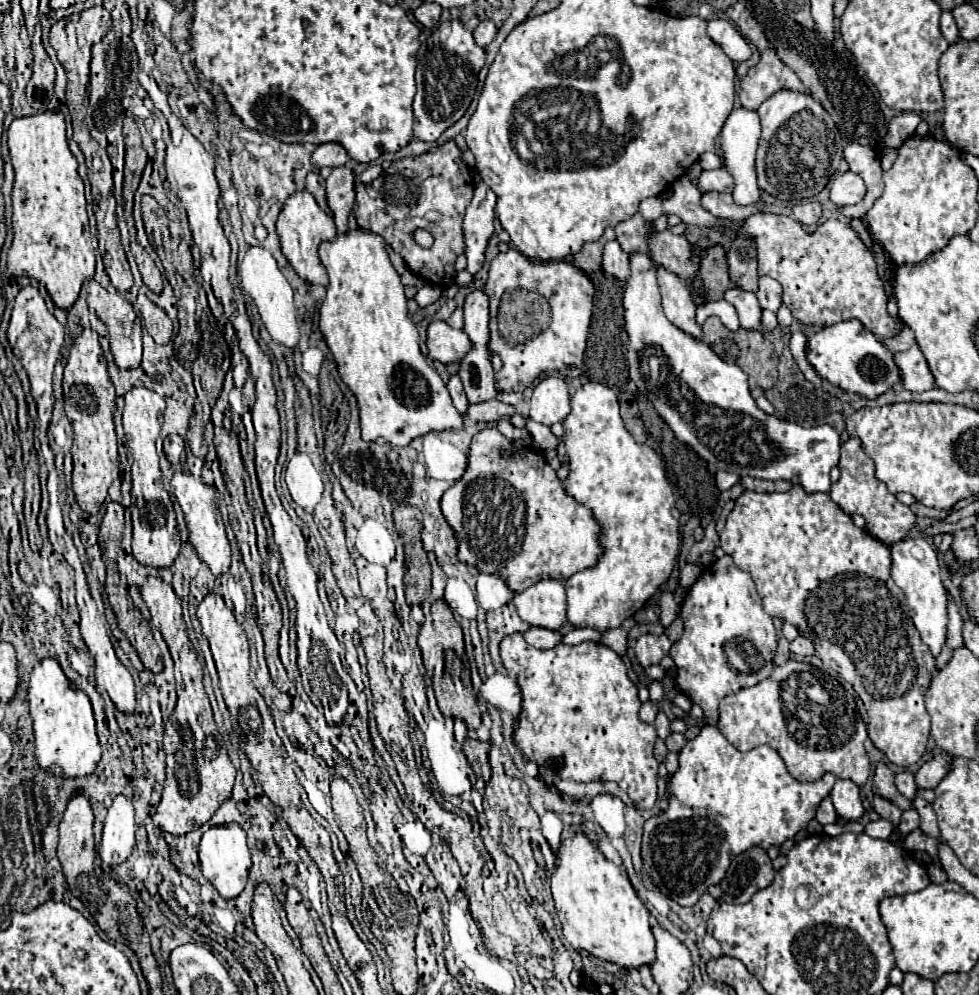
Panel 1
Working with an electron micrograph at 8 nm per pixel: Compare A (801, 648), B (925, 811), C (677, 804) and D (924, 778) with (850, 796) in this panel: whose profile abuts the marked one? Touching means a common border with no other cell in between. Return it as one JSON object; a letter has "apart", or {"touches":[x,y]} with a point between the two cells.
{"A":"apart","B":"apart","C":{"touches":[832,787]},"D":"apart"}

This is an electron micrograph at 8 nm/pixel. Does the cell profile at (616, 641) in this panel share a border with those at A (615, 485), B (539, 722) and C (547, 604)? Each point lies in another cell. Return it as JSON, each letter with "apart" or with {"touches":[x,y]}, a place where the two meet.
{"A":{"touches":[619,626]},"B":{"touches":[610,648]},"C":"apart"}

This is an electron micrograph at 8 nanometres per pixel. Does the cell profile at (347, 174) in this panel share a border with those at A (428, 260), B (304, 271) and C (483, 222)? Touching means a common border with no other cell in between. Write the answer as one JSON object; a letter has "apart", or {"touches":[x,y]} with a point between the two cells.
{"A":{"touches":[355,196]},"B":{"touches":[334,223]},"C":"apart"}

